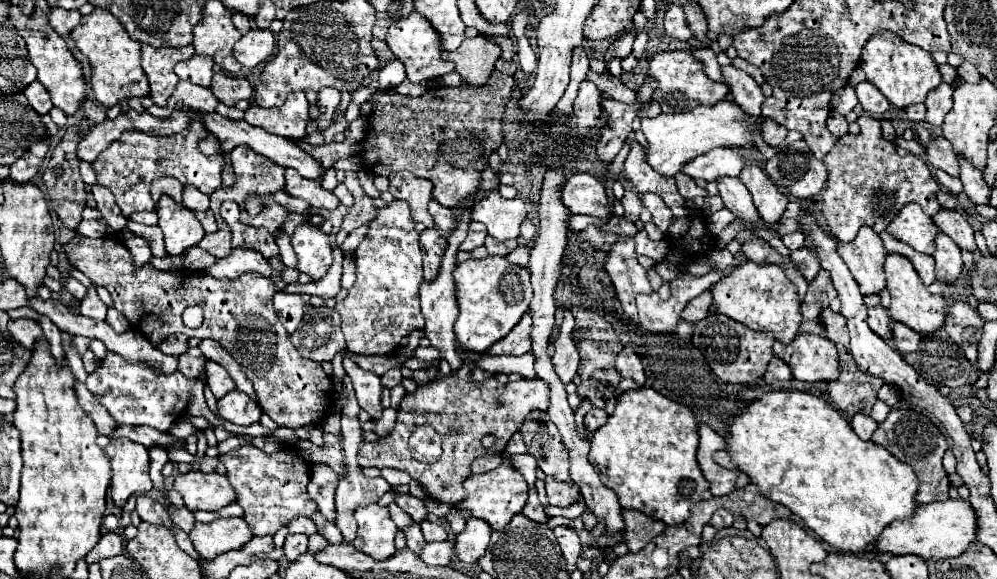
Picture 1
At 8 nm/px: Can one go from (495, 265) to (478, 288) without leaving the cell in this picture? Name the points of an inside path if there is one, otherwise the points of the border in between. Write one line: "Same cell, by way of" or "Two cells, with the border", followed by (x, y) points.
Same cell, by way of (491, 279)

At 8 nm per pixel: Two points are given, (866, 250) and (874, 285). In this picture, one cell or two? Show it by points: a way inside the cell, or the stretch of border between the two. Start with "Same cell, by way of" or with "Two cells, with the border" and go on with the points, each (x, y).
Same cell, by way of (871, 268)

